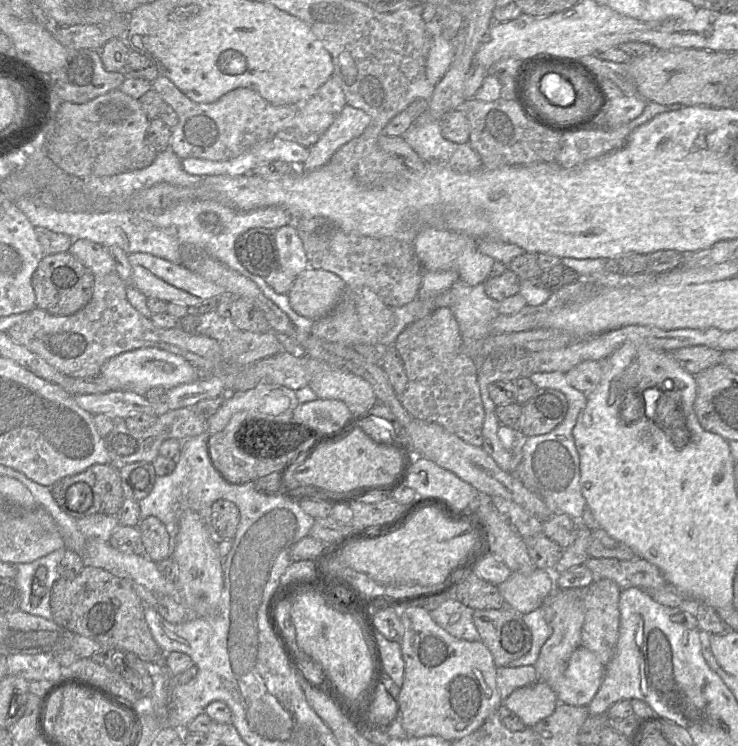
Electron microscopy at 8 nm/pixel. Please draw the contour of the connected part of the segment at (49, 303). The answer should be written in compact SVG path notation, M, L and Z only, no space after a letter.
M72 253L45 255L32 275L36 307L53 315L75 314L91 300L94 283L94 273Z

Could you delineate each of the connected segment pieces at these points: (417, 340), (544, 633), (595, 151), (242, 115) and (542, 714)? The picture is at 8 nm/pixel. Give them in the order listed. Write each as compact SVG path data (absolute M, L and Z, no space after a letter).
M448 307L435 308L428 316L409 324L397 337L394 348L408 377L405 392L399 396L403 407L415 419L435 422L470 445L481 446L485 410L478 384L478 373L472 358L462 352L458 322Z
M540 607L529 613L523 614L522 618L532 635L531 649L521 658L510 662L506 667L533 666L538 660L543 644L552 634L552 629L546 623L543 611Z
M647 101L645 109L642 114L638 116L633 121L622 125L621 127L614 130L604 130L604 129L591 129L585 131L579 131L574 133L562 133L561 135L561 150L556 157L555 163L559 164L561 167L569 169L573 168L581 163L584 163L588 160L603 156L605 154L611 153L615 150L620 149L626 143L628 136L639 126L650 121L658 114L676 111L682 107L685 107L681 104L671 104L671 105L662 105L654 103L652 101Z
M334 74L310 97L281 106L272 105L250 88L231 90L213 103L196 103L172 81L160 75L152 82L152 89L178 115L178 123L172 129L169 149L181 160L196 158L227 161L274 138L296 142L309 148L318 141L347 104L340 81Z
M543 681L514 690L502 705L513 712L527 728L550 716L558 705L557 697Z

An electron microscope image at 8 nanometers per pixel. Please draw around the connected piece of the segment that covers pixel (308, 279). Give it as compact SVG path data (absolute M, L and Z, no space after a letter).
M307 267L296 276L287 294L298 314L318 320L335 308L346 286L343 279L332 272Z

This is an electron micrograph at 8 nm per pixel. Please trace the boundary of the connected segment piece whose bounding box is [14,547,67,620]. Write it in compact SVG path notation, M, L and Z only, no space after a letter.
M63 547L33 562L17 565L14 579L21 594L19 610L53 620L51 591L54 582L61 577L58 566L66 550Z

